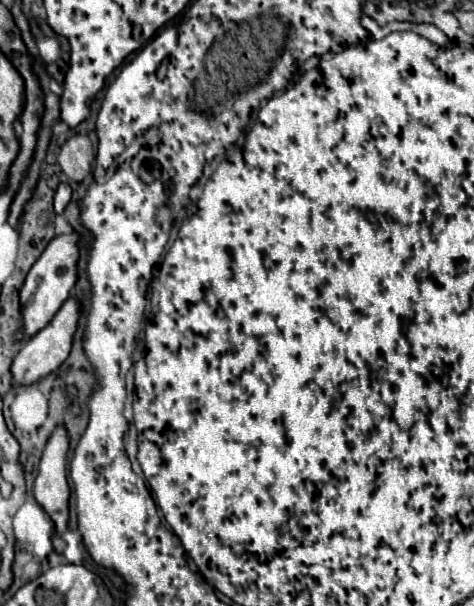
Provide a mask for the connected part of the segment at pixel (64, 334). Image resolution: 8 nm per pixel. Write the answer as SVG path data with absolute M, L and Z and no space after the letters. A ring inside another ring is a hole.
M68 298L62 304L62 308L56 312L56 316L40 332L36 332L28 342L24 342L24 346L20 348L20 352L16 354L12 362L12 376L16 380L16 386L32 384L40 380L42 376L54 372L68 358L70 348L72 348L72 338L78 328L78 320L80 320L80 302L76 298Z

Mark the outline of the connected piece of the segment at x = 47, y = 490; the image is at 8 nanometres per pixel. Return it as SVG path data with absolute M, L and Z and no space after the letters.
M56 426L44 448L38 476L34 480L34 498L54 520L58 534L62 534L68 524L68 500L70 500L70 486L66 478L68 448L70 440L66 428Z

